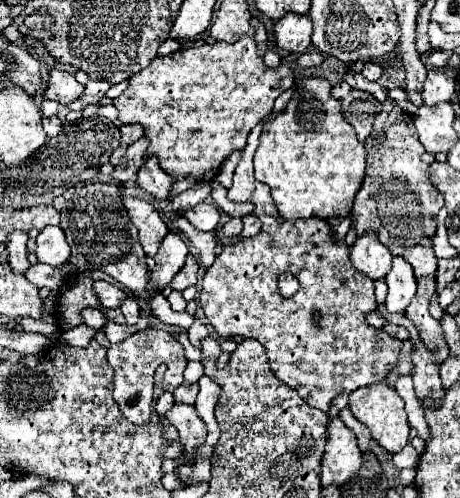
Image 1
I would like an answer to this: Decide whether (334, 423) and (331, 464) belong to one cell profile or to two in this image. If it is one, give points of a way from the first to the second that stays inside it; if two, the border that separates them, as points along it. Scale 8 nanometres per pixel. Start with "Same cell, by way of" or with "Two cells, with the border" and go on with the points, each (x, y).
Same cell, by way of (334, 444)

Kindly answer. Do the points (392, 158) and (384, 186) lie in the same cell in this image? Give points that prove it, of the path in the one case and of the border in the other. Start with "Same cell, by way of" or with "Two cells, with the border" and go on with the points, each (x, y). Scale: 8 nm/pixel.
Same cell, by way of (386, 175)

